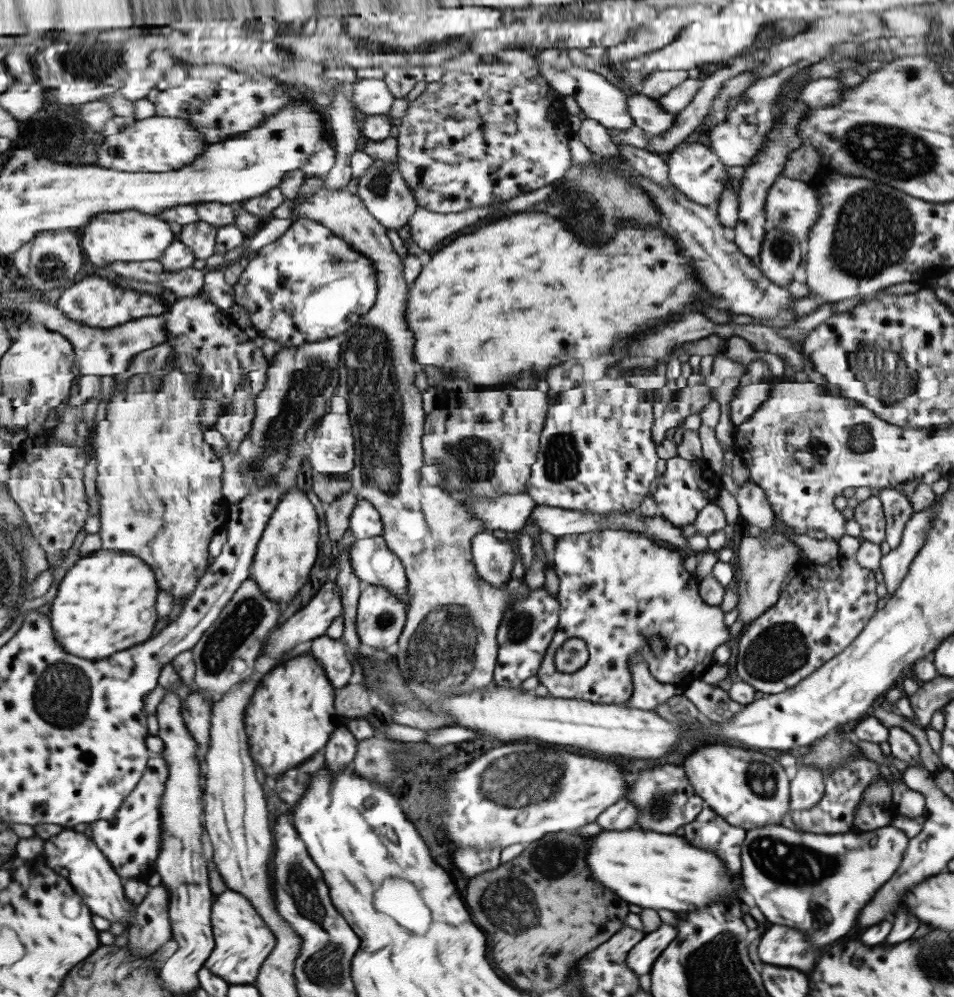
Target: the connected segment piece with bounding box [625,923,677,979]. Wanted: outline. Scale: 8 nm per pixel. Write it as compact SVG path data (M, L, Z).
M660 924L653 932L644 933L644 937L628 950L626 965L639 977L645 979L653 961L676 937L677 929L673 925Z

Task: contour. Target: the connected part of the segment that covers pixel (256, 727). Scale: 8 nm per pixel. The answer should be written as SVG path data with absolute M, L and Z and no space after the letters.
M295 656L263 676L263 686L247 706L245 722L250 753L273 780L321 750L341 718L333 710L333 688L313 656Z

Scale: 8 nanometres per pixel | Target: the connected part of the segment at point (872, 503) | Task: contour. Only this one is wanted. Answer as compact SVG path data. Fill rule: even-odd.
M870 496L859 501L853 508L853 520L859 524L860 536L871 544L881 544L884 541L883 508L878 496Z

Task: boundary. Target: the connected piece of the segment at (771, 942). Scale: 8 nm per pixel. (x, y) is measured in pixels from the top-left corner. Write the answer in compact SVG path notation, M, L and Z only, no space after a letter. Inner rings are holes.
M769 926L757 944L757 956L765 964L809 970L815 964L815 948L797 930L787 926Z

